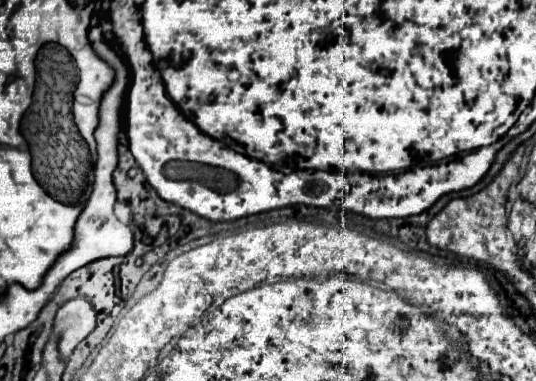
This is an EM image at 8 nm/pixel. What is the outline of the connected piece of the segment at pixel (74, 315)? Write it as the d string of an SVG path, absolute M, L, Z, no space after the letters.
M82 297L64 303L54 319L52 337L58 341L60 359L68 359L74 347L96 327L96 311Z

